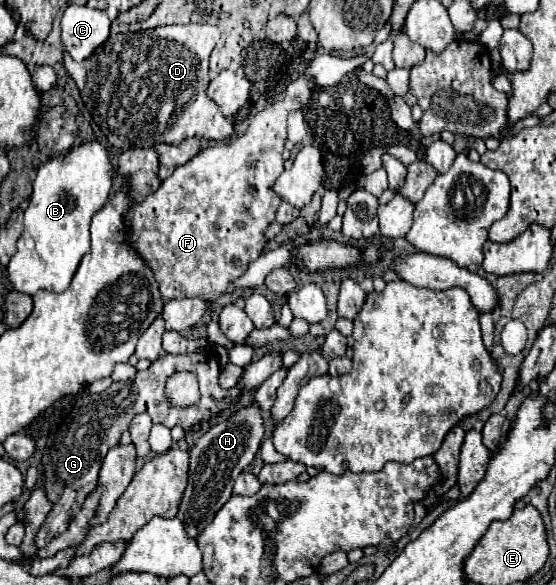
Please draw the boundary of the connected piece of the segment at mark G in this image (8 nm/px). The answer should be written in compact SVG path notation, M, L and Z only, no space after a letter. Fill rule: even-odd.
M194 351L184 355L164 353L146 371L138 371L132 385L130 381L118 381L112 383L104 393L86 395L80 401L76 401L66 421L60 425L56 435L48 439L42 451L44 489L48 499L54 503L54 509L48 513L44 525L40 527L36 535L36 545L44 547L52 537L56 537L68 527L70 519L76 515L76 511L80 511L86 495L98 485L98 473L104 455L108 453L110 447L120 443L120 435L128 429L134 415L148 411L154 423L162 423L166 427L180 425L186 433L198 433L204 427L208 427L210 421L216 419L218 415L232 411L240 401L240 389L220 387L218 377L220 377L220 363L212 353L208 355L204 351ZM178 371L190 371L200 379L202 397L192 407L174 407L164 393L166 379ZM188 427L192 427L192 431L188 431Z

